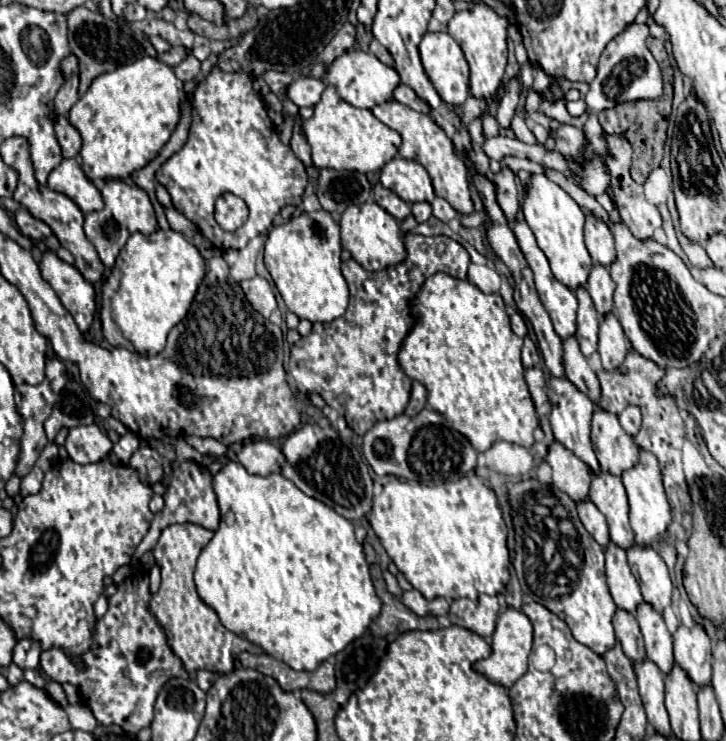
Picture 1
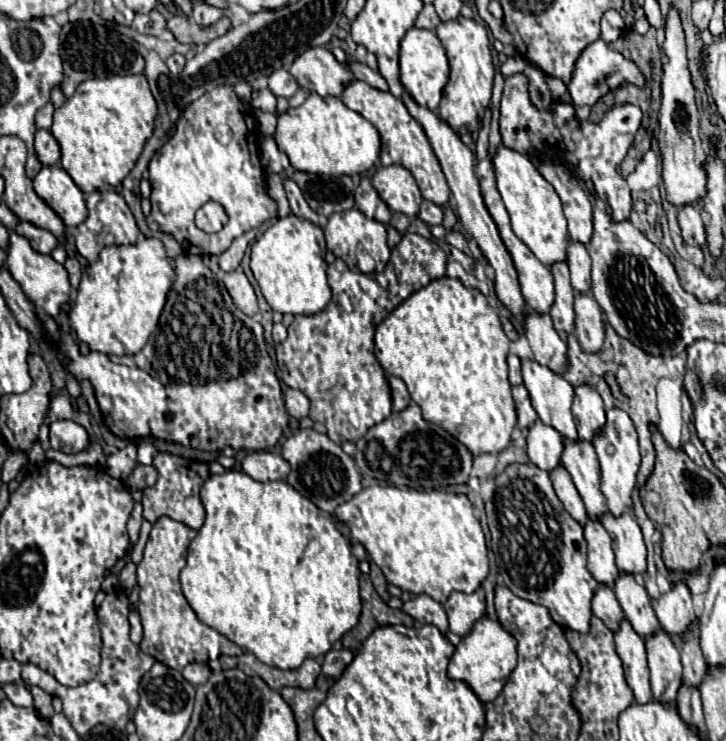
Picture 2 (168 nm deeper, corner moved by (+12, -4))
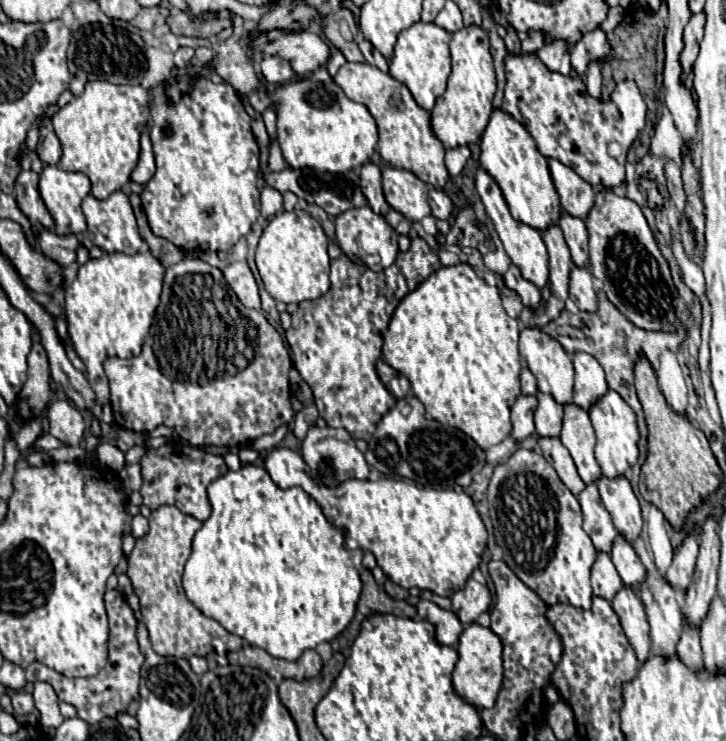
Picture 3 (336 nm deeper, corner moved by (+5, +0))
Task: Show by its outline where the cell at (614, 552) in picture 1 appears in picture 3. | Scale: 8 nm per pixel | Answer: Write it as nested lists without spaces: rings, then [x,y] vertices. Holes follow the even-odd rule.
[[[586,484],[586,488],[578,494],[578,502],[584,516],[584,530],[592,538],[594,546],[602,552],[610,552],[612,540],[618,532],[610,520],[610,514],[606,512],[606,508],[602,508],[596,484]]]

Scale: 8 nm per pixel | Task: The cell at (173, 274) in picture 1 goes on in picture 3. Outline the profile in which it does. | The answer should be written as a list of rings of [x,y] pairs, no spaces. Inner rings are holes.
[[[104,254],[90,258],[80,266],[78,278],[66,290],[66,324],[68,340],[80,360],[86,364],[86,378],[96,392],[100,404],[110,402],[108,378],[104,374],[104,360],[108,356],[132,358],[140,354],[142,342],[154,320],[154,310],[160,302],[164,266],[150,254]]]

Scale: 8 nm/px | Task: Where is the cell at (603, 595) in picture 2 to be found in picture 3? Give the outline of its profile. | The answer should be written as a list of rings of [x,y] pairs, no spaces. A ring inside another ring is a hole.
[[[596,552],[596,560],[592,564],[590,580],[592,580],[594,594],[602,596],[606,600],[612,600],[614,594],[624,586],[608,552]]]

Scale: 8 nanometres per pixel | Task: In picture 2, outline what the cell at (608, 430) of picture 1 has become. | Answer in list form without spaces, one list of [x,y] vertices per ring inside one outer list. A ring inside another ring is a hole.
[[[591,386],[575,388],[573,416],[579,432],[579,440],[591,440],[599,436],[605,424],[605,408],[601,396]]]

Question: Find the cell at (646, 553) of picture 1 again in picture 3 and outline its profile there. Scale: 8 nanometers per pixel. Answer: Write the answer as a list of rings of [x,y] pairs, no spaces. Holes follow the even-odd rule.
[[[600,476],[596,484],[600,490],[600,498],[614,520],[616,530],[624,534],[630,542],[634,542],[634,538],[642,530],[642,514],[630,482],[624,476],[618,478]]]

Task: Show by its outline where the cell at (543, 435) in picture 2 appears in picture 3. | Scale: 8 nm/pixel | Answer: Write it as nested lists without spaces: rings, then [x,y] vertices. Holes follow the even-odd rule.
[[[536,392],[536,412],[534,412],[534,424],[538,436],[558,436],[562,428],[562,406],[544,392]]]

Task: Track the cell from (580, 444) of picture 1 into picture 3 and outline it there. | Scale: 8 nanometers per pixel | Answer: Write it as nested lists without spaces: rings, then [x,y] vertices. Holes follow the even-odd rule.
[[[522,328],[520,330],[520,354],[526,360],[530,372],[536,376],[538,380],[538,388],[546,394],[552,394],[556,402],[560,404],[568,404],[572,402],[572,384],[574,384],[574,366],[570,356],[566,354],[566,350],[562,348],[562,344],[558,344],[558,340],[554,340],[550,334],[546,334],[540,328]]]

